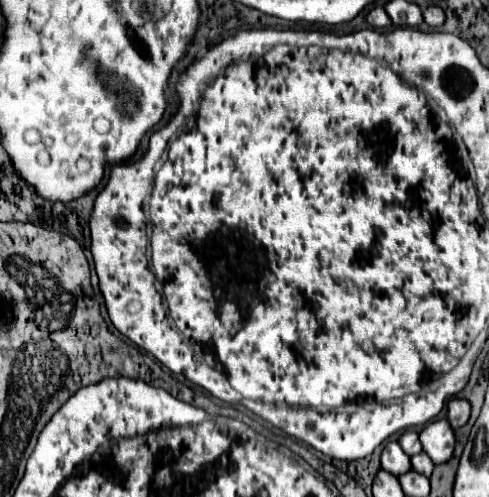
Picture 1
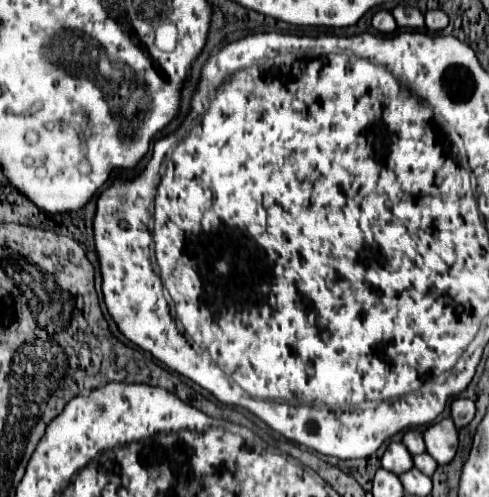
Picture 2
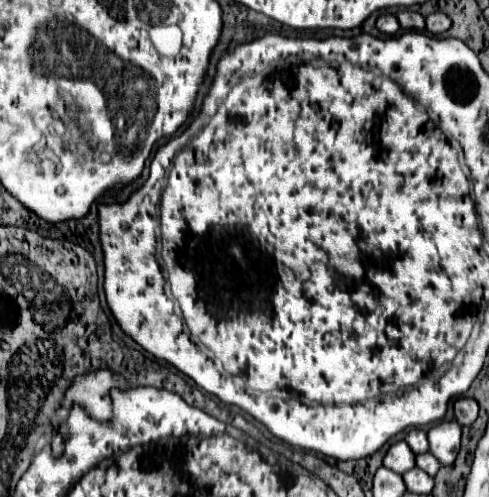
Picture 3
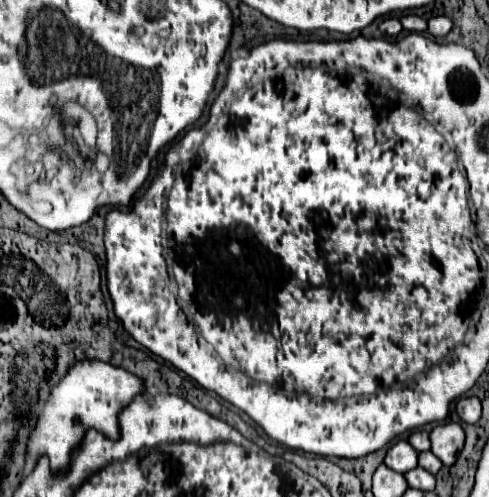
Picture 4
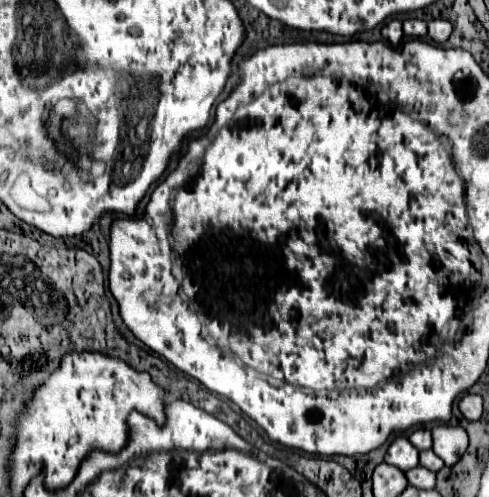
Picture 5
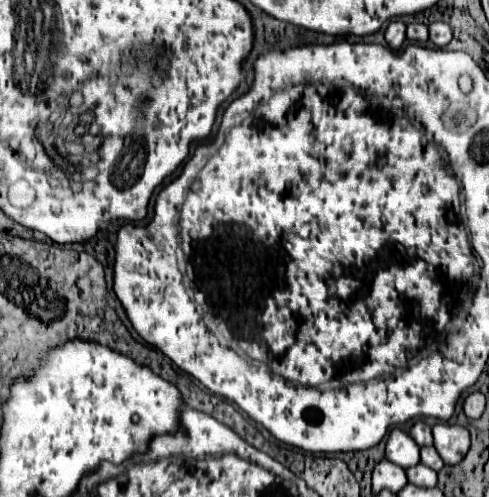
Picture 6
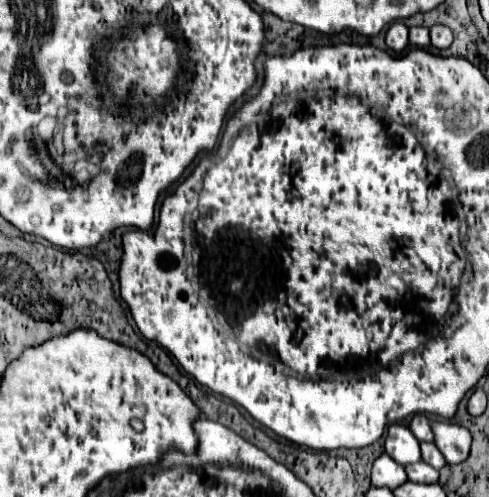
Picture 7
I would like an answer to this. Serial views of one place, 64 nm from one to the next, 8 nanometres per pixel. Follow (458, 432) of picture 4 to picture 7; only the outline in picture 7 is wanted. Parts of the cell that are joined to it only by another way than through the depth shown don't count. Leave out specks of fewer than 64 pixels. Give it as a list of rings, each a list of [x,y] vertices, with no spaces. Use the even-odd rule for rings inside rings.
[[[434,422],[434,442],[444,454],[448,464],[460,464],[468,458],[470,452],[470,432],[464,426],[450,422]]]

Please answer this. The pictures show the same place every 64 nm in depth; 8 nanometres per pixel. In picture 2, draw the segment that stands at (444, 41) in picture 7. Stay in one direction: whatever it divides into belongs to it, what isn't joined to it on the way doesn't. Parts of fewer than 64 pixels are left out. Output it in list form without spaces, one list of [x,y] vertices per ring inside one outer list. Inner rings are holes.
[[[432,10],[432,12],[426,12],[424,14],[426,18],[426,28],[432,30],[432,32],[438,32],[438,30],[444,30],[448,26],[448,16],[442,12],[442,10]]]

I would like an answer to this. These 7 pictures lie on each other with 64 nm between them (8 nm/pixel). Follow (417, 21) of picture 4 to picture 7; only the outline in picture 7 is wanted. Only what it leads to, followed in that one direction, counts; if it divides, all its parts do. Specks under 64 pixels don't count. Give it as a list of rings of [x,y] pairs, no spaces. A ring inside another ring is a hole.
[[[424,26],[410,28],[410,46],[428,48],[428,46],[430,46],[430,34],[428,34],[428,28],[424,28]]]

